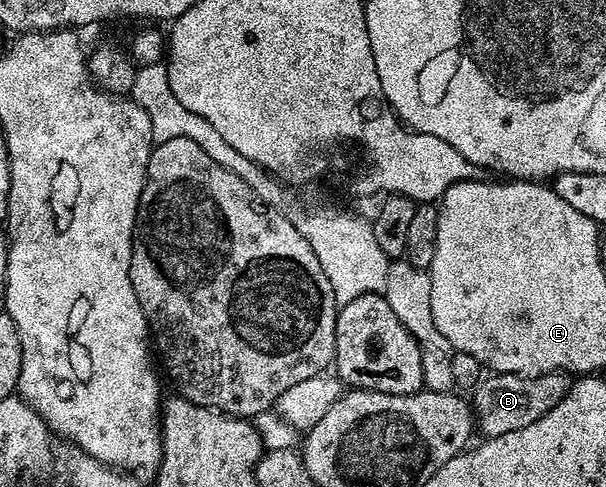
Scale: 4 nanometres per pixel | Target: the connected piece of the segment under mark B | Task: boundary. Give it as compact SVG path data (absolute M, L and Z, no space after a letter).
M495 373L484 376L483 380L473 390L473 416L477 422L478 432L483 432L484 438L500 437L509 431L517 431L521 427L529 427L537 419L541 419L572 387L573 381L566 373L550 373L549 375L537 375L536 377L518 377L512 373Z

